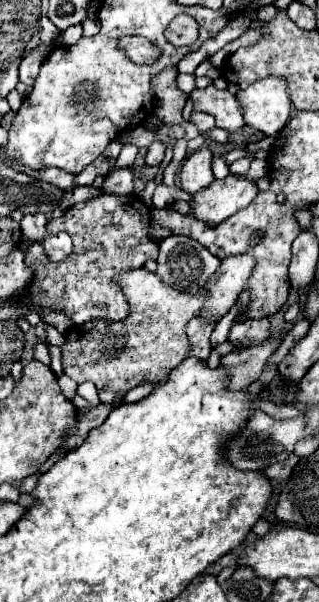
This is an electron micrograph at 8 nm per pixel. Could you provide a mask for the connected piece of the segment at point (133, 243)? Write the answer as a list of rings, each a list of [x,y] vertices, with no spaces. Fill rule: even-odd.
[[[102,193],[96,199],[76,203],[60,219],[48,223],[50,233],[66,231],[74,239],[74,251],[66,261],[50,263],[40,243],[32,243],[26,251],[26,263],[36,273],[34,285],[26,293],[26,305],[56,307],[56,311],[60,307],[78,325],[92,319],[122,321],[130,313],[130,305],[114,279],[130,269],[142,269],[148,259],[158,257],[158,243],[150,237],[148,227],[150,217],[140,197]]]

